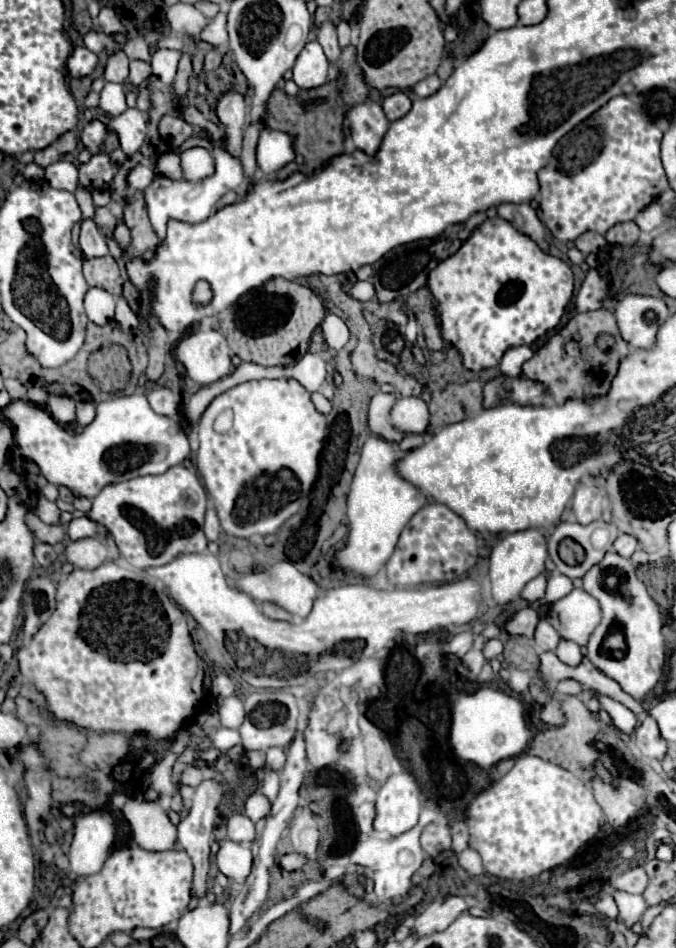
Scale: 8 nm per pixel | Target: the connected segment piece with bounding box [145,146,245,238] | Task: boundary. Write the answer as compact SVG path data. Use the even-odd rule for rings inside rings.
M215 146L211 148L211 156L215 162L215 172L199 182L191 182L187 178L179 178L179 180L169 180L163 176L155 176L153 182L149 184L149 188L145 190L145 202L147 202L147 210L149 210L149 218L151 218L151 226L157 232L159 238L165 236L165 226L167 220L175 218L175 220L183 220L183 222L201 222L205 218L209 218L215 210L215 204L219 202L219 198L223 194L227 194L229 190L239 190L245 184L245 170L239 158L231 156L227 152L225 146Z

